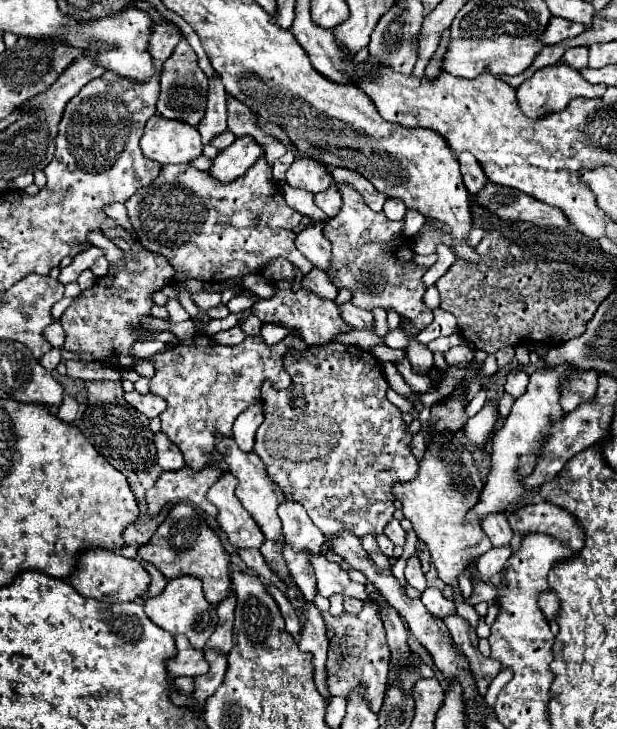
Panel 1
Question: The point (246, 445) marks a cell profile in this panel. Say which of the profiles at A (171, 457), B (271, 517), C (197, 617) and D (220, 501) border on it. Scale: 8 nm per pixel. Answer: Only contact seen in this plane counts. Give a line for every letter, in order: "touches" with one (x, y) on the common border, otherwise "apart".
A: apart
B: touches (239, 447)
C: apart
D: apart

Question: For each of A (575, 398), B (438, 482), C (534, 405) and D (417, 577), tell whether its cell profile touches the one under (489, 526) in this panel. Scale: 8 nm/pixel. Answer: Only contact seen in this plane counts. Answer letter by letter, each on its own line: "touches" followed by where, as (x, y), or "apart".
A: apart
B: touches (485, 534)
C: touches (494, 512)
D: apart

